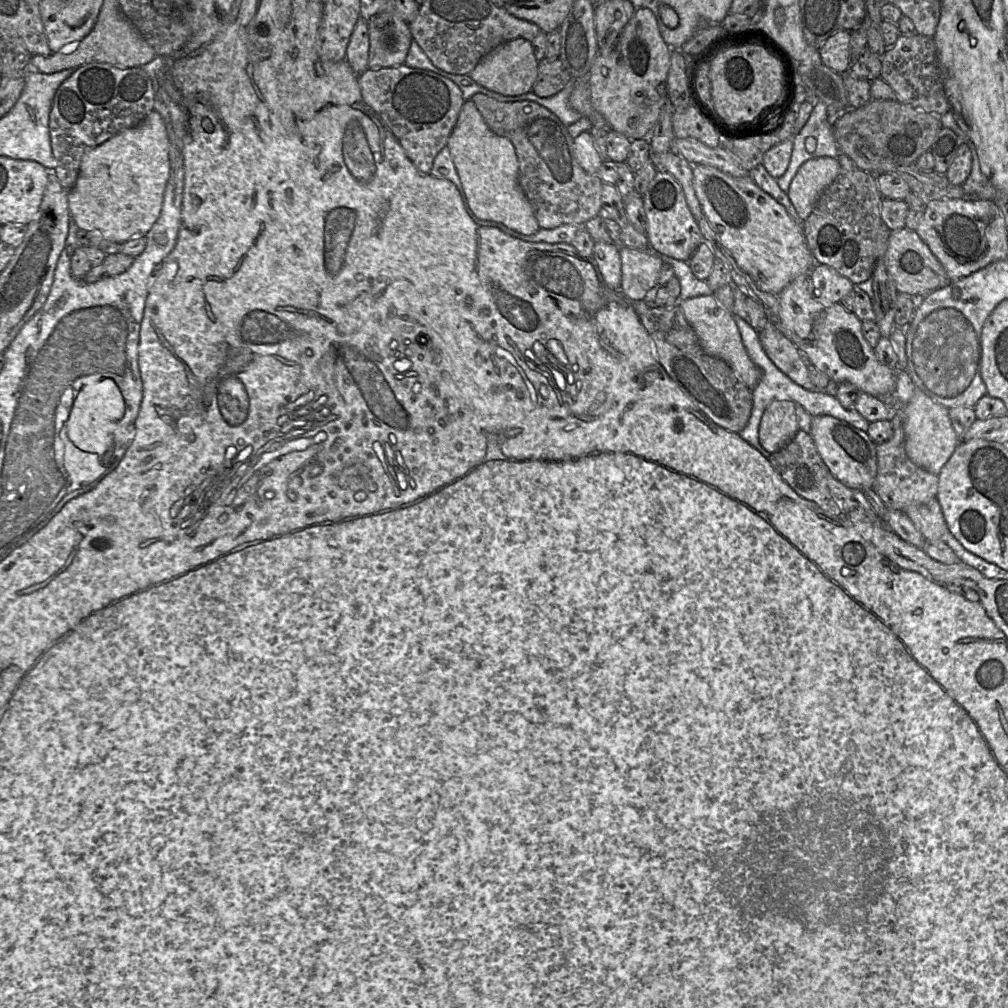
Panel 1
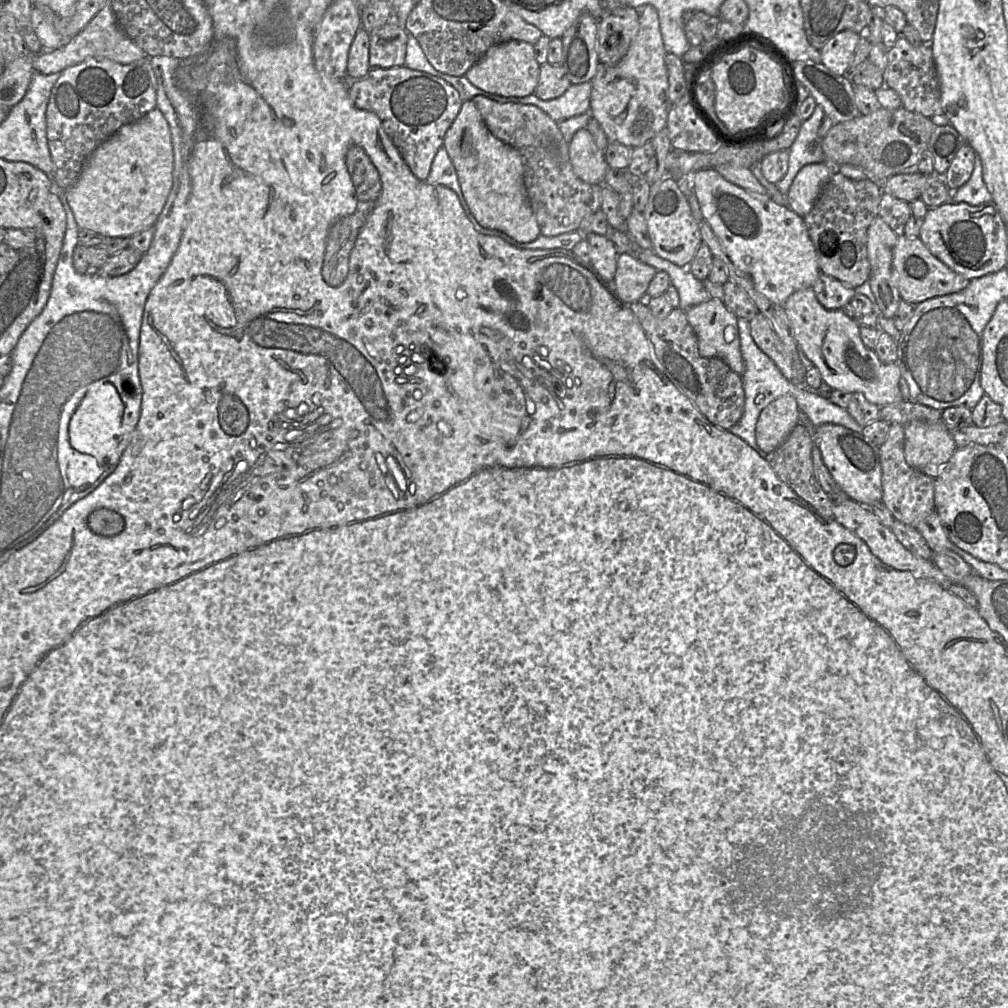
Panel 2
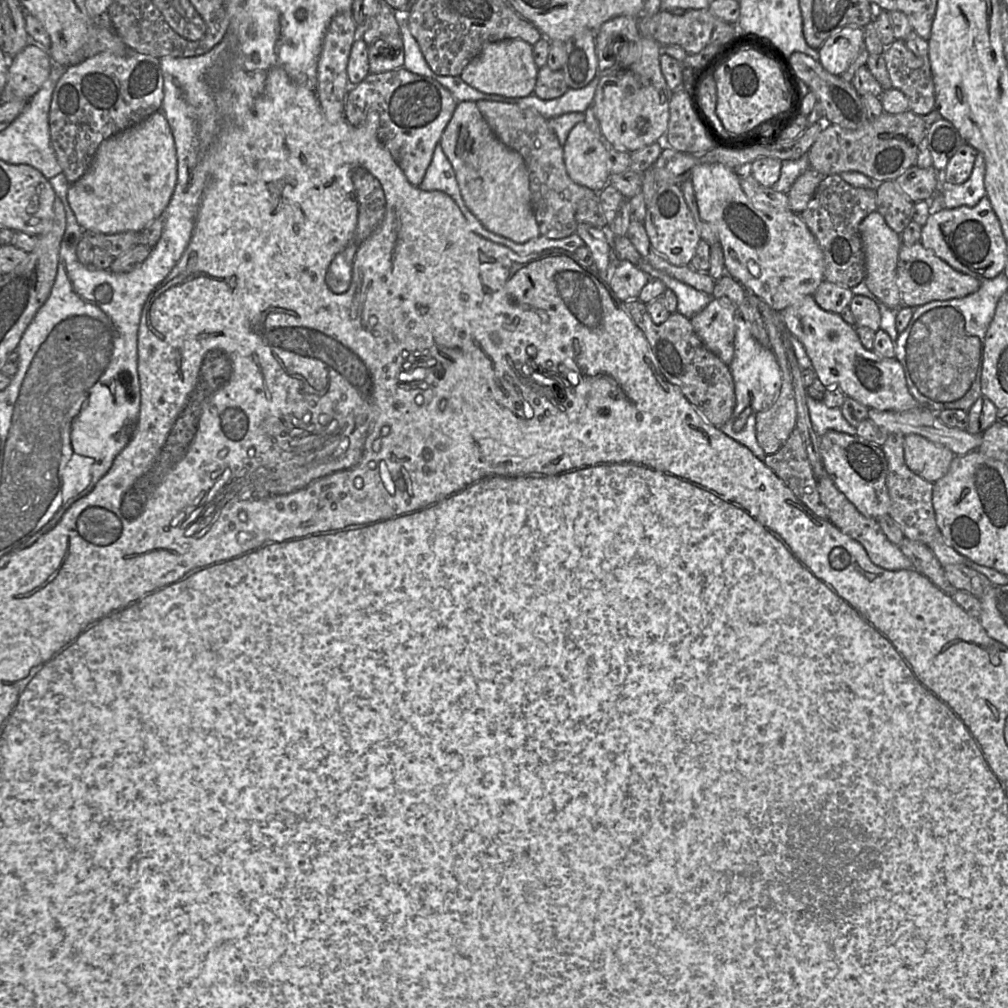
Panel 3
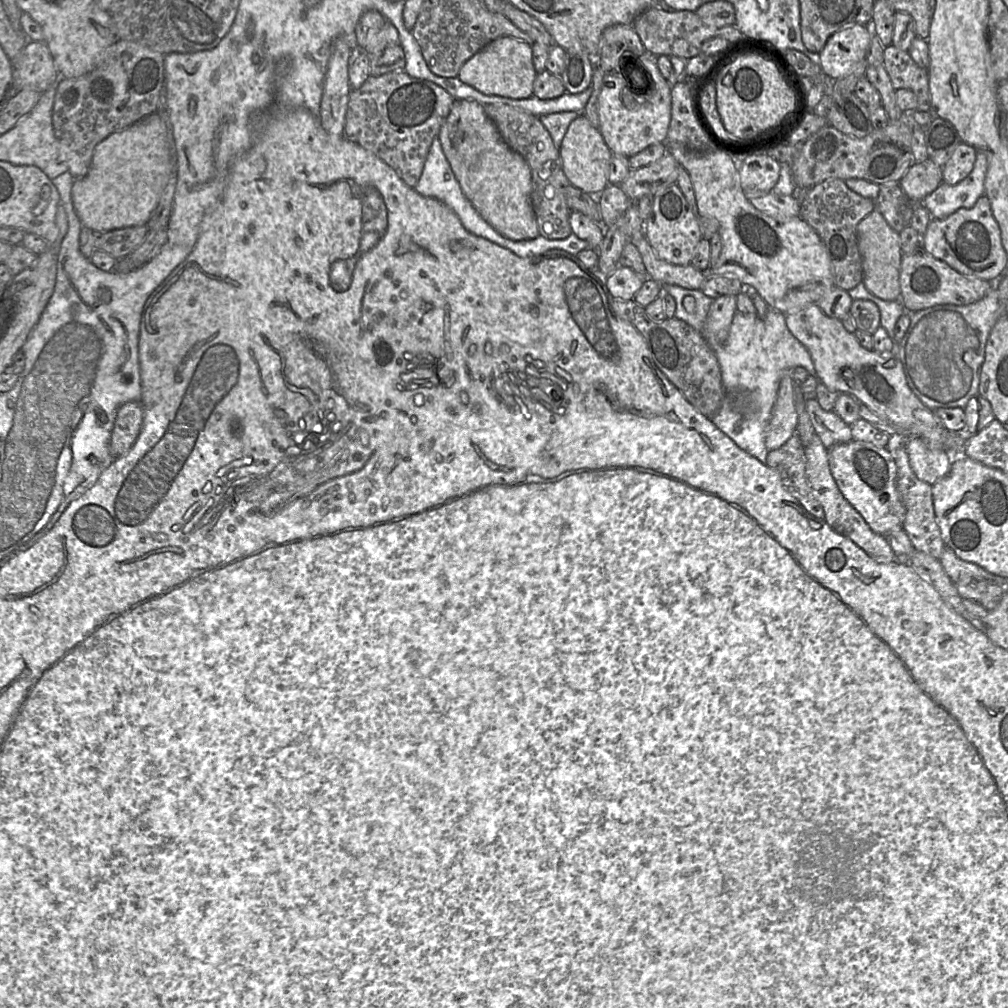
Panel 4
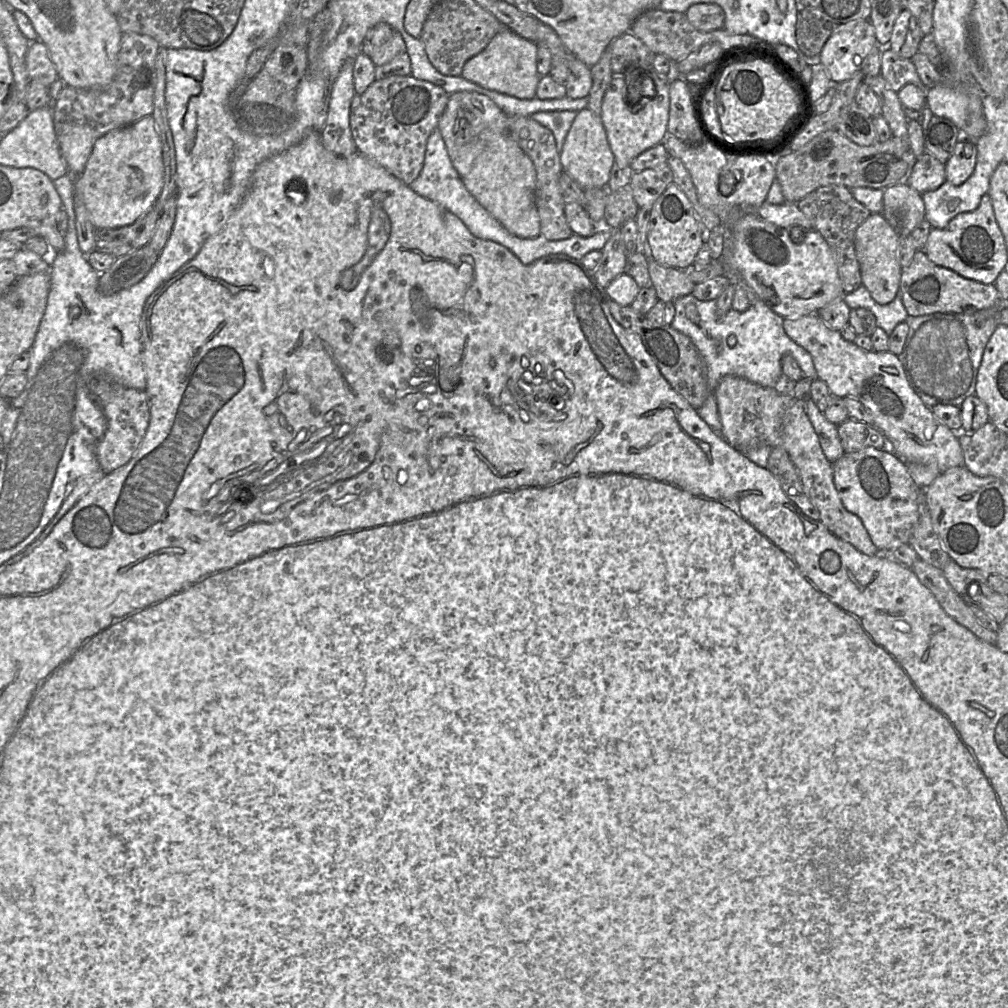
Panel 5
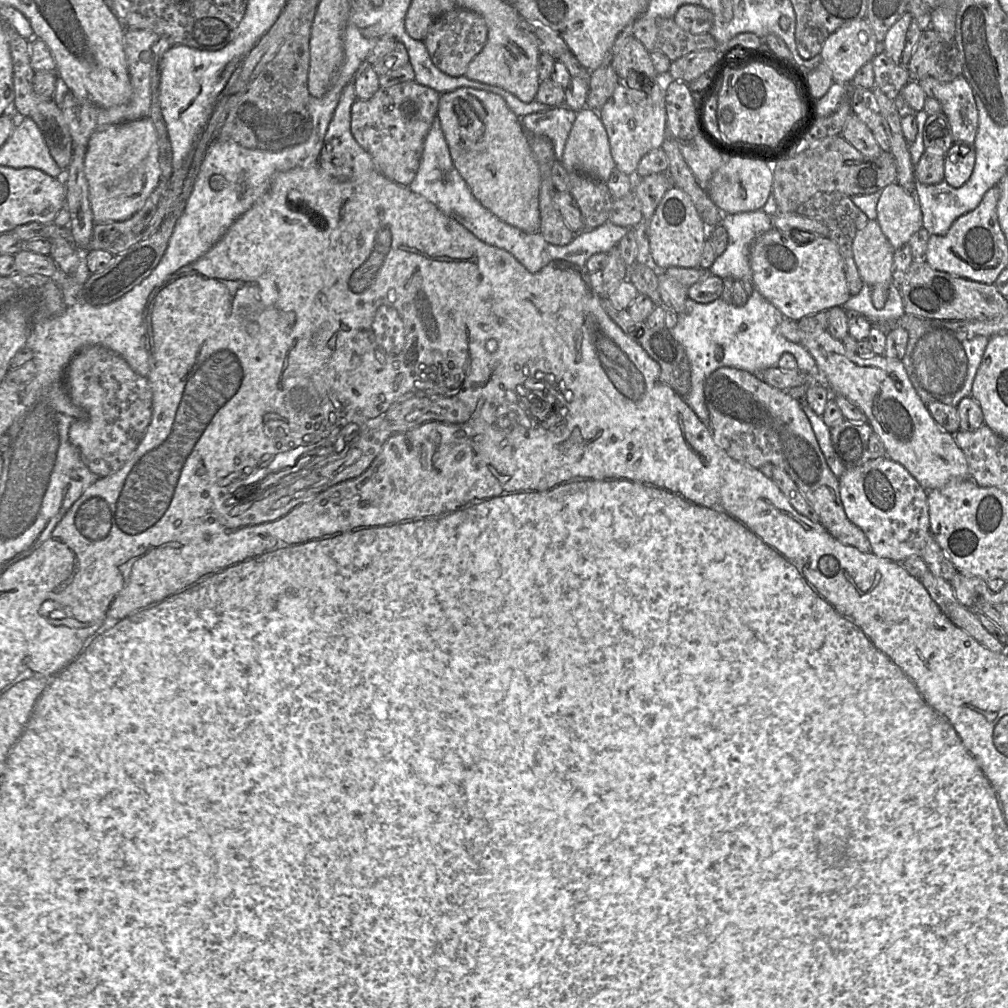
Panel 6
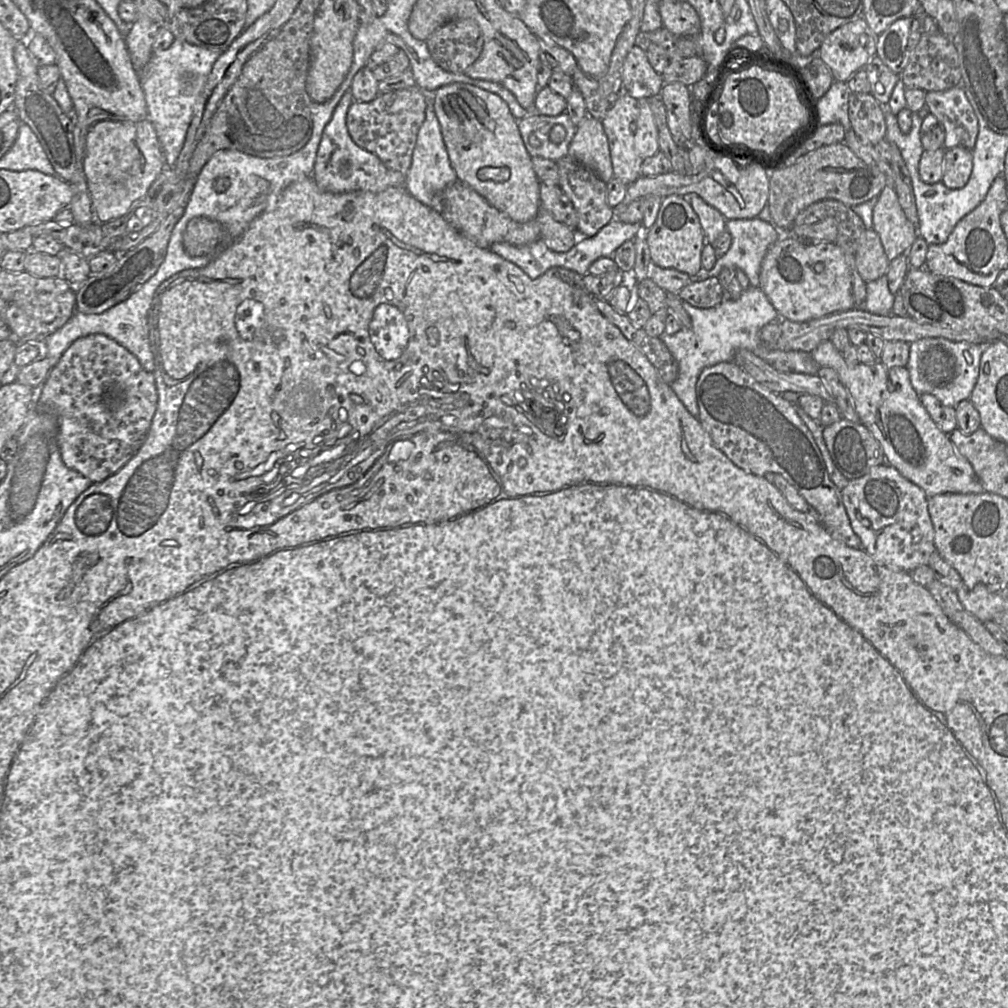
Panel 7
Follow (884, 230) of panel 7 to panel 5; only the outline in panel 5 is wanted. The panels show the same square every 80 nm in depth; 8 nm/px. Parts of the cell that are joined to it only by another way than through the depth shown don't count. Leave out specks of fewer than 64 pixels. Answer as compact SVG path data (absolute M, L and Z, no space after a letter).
M905 182L890 185L882 190L884 193L881 214L900 237L910 235L925 219L922 194Z

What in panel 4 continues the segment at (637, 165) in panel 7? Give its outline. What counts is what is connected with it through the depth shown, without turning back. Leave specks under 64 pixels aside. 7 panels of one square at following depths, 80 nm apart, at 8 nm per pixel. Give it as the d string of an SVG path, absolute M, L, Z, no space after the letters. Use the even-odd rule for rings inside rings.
M645 51L640 56L639 62L642 65L641 69L649 72L647 73L648 86L643 87L647 83L638 76L640 72L637 68L633 67L639 64L632 63L625 68L622 74L605 75L598 97L599 131L613 154L628 158L652 144L665 143L671 118L671 85L659 71L657 56ZM637 82L641 82L641 86L633 86L633 83ZM626 87L632 88L633 95L636 96L634 99L628 99L635 104L635 109L628 109L622 101L622 91Z

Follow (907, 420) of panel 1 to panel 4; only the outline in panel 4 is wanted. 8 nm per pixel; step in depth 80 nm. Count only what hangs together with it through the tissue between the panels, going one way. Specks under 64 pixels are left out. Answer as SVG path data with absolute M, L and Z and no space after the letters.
M911 437L906 442L909 465L915 476L930 485L943 478L950 469L950 452L930 448L922 439Z

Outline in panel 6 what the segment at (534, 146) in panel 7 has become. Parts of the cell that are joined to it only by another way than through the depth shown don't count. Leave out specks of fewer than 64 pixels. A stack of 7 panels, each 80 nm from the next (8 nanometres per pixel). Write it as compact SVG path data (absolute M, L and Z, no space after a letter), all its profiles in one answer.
M566 105L551 107L544 112L525 115L520 119L524 131L533 135L544 135L551 139L555 159L560 162L564 147L578 112Z

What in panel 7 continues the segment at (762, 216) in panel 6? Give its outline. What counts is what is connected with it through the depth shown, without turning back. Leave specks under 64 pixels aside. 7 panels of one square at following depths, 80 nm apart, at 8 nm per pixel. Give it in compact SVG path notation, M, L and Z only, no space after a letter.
M758 217L753 219L730 219L726 220L726 230L732 236L732 244L726 254L717 258L714 267L709 270L701 270L696 276L692 277L694 280L705 280L709 277L719 276L721 270L725 267L730 269L739 268L747 275L750 285L752 287L760 288L760 271L764 257L766 256L769 248L782 237L793 237L791 229L782 230L771 223L765 222Z

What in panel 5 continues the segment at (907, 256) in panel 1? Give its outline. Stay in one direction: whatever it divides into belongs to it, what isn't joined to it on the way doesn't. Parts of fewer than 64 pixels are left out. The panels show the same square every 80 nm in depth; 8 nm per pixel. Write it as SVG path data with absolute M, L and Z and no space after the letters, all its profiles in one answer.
M923 249L917 250L910 264L902 268L900 293L911 316L933 313L974 313L993 307L1001 298L994 284L967 279L951 269L932 262Z

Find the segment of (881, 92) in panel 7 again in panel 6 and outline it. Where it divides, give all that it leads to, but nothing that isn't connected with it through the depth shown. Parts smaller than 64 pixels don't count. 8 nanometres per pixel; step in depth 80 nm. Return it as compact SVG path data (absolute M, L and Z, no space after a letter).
M883 50L871 61L874 72L874 83L889 99L894 100L903 88L911 81L906 67L897 65Z

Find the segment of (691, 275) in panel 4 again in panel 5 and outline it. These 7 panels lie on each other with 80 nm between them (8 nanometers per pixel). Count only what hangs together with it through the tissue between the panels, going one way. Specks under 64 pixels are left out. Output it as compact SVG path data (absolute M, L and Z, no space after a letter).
M648 258L648 271L658 300L664 303L674 302L677 298L692 293L695 286L688 269L665 266Z

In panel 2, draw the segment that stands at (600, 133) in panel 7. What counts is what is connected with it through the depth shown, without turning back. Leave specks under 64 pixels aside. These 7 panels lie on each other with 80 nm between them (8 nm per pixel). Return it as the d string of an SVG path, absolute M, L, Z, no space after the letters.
M586 128L579 129L569 142L569 158L575 175L592 185L604 184L608 165Z

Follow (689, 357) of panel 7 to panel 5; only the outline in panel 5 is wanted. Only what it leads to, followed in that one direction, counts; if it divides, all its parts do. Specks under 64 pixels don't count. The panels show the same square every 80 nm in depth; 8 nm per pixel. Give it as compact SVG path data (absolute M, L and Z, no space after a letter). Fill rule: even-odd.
M692 293L677 298L674 305L675 316L671 326L692 340L707 367L708 386L712 393L697 411L713 431L719 434L721 431L721 421L713 392L723 377L738 376L762 387L781 387L781 359L784 354L790 354L798 362L804 378L817 379L811 355L786 334L783 327L784 318L762 300L750 305L743 312L732 308L724 316L718 315L716 300L701 301ZM689 303L697 307L698 324L686 316L685 309Z

